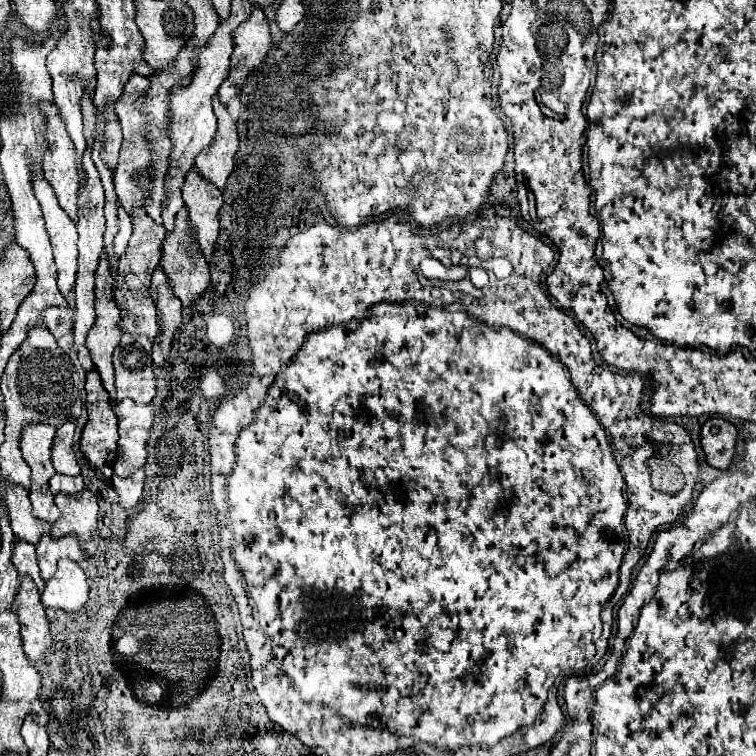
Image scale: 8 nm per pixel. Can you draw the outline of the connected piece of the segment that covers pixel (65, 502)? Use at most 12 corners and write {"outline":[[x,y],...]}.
{"outline":[[88,489],[56,495],[52,537],[74,535],[92,557],[98,549],[98,503]]}

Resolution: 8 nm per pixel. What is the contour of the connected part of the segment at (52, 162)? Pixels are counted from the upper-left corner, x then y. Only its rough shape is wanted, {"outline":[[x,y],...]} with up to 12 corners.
{"outline":[[56,103],[46,117],[44,177],[76,221],[76,149]]}

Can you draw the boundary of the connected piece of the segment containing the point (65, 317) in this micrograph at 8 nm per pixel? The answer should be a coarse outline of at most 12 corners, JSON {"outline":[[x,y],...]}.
{"outline":[[72,301],[40,317],[56,339],[72,333]]}

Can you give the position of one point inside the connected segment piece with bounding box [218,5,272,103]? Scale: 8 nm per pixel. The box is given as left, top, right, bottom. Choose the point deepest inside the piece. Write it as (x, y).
(251, 42)

